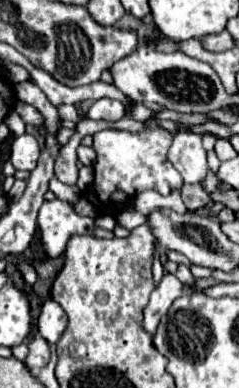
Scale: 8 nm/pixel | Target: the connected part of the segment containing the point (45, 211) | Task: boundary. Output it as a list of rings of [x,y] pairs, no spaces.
[[[45,200],[37,214],[37,226],[39,226],[41,242],[47,256],[57,258],[65,252],[65,244],[71,236],[91,234],[95,220],[87,216],[79,216],[69,202]]]

